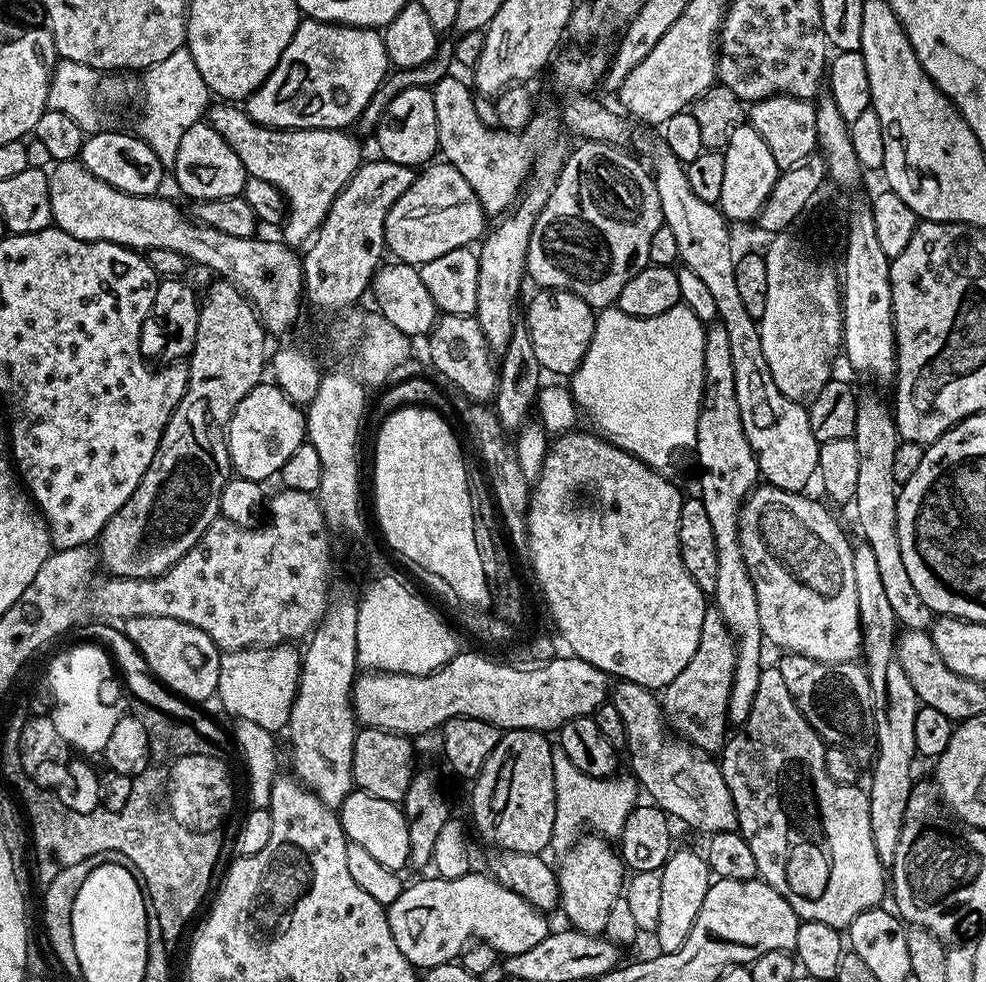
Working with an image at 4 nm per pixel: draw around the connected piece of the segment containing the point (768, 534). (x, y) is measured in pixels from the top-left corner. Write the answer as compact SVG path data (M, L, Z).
M764 482L753 488L748 493L748 497L744 499L744 505L740 511L740 541L742 542L743 557L746 558L746 570L750 570L750 582L754 582L754 594L758 594L758 622L765 641L771 647L773 644L776 648L784 648L780 650L785 653L814 658L823 664L853 663L861 655L864 634L858 608L858 589L854 582L854 544L853 541L848 541L848 536L840 529L839 522L818 501L811 500L808 494L787 492Z

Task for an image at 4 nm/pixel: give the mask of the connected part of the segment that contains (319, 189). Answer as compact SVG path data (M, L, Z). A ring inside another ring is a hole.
M216 102L209 107L206 113L206 122L238 154L242 162L245 173L254 178L262 178L262 182L270 182L279 192L284 195L286 201L286 219L282 225L283 243L289 246L303 245L311 241L316 235L320 224L326 218L334 198L350 182L350 178L360 169L362 157L360 157L360 144L351 136L351 131L339 128L267 128L254 118L250 118L243 107L237 106L232 102Z

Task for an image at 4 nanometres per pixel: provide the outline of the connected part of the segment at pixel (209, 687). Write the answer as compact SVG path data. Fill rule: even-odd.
M139 616L123 621L124 636L142 654L148 671L170 692L189 702L201 702L217 695L222 649L198 626L178 622L178 618Z

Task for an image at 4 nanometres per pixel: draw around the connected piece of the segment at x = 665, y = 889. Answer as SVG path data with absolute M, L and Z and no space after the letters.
M677 847L668 857L659 874L662 880L661 904L659 906L658 924L654 933L657 949L660 952L676 952L690 934L698 910L702 910L702 901L706 899L706 890L714 882L708 869L707 859L688 848Z

